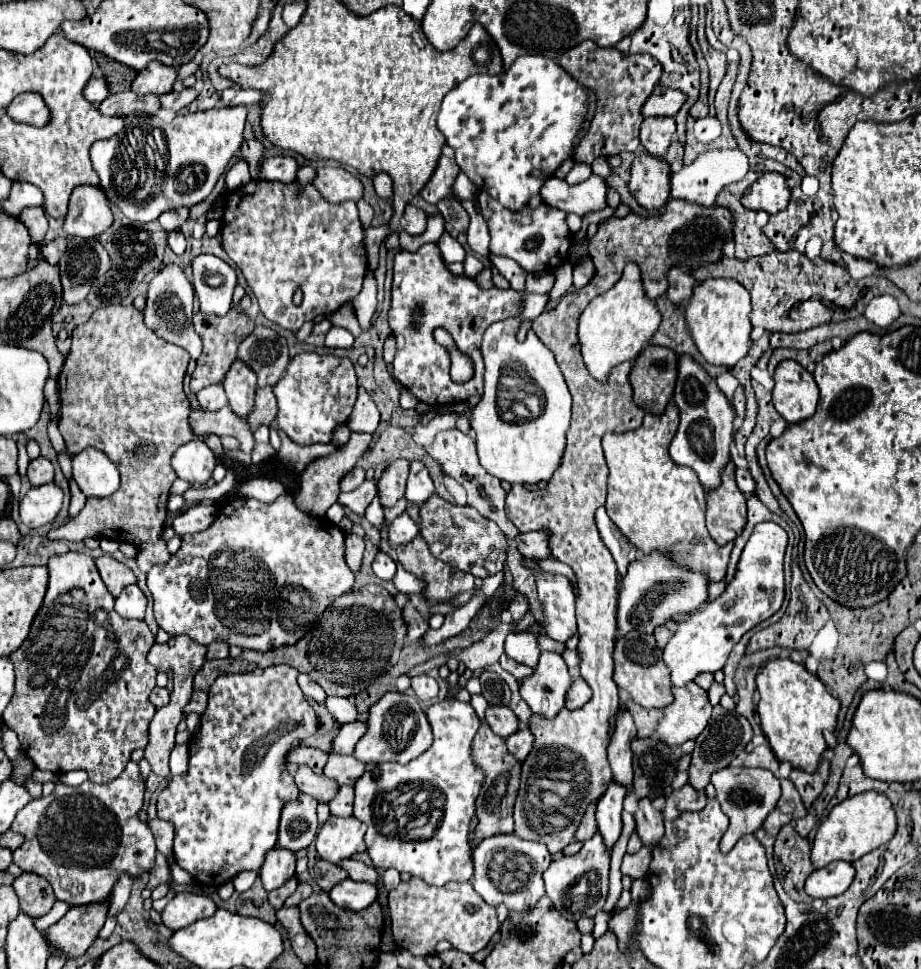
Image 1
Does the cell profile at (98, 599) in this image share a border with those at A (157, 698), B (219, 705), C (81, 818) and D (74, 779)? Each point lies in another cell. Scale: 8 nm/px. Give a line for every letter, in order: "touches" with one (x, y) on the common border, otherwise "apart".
A: touches (150, 700)
B: apart
C: touches (109, 780)
D: touches (76, 769)

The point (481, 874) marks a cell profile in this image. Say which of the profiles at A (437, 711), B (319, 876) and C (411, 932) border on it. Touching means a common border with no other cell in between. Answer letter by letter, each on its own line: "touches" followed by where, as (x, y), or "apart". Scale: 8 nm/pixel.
A: touches (472, 863)
B: apart
C: touches (480, 895)

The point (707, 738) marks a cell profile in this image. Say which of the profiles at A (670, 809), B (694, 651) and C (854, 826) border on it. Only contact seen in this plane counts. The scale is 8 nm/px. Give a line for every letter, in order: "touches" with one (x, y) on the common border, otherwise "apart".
A: touches (694, 787)
B: apart
C: apart

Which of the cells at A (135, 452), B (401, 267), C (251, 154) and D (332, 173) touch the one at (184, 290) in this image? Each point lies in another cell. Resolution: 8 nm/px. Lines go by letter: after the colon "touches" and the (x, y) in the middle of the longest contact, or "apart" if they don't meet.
A: touches (163, 338)
B: apart
C: apart
D: apart

